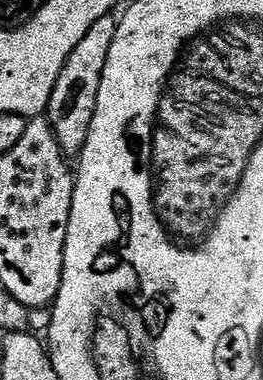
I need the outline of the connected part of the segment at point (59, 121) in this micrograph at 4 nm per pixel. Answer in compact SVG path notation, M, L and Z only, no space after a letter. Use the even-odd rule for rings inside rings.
M113 16L95 20L95 24L91 24L91 29L87 31L87 36L79 40L75 52L67 56L67 64L63 64L59 80L55 80L55 92L51 92L47 117L55 132L55 140L59 140L59 148L70 160L81 155L87 144L87 136L93 132L99 84L103 84L103 68L107 68L107 56L111 52L111 43L115 40L117 23L118 19Z

